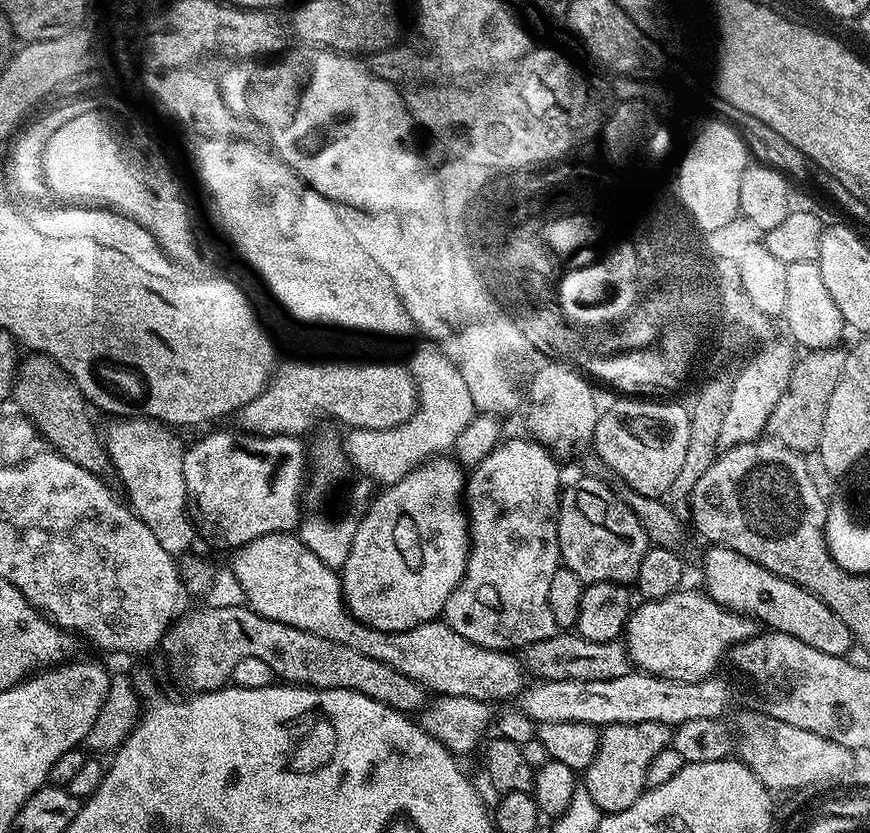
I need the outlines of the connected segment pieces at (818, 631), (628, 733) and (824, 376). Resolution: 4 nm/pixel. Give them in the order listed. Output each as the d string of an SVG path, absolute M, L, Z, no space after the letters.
M719 546L707 550L708 569L704 572L702 588L711 600L727 606L740 616L751 616L765 629L799 638L806 642L806 646L822 650L822 654L849 655L848 651L854 647L853 634L846 622L842 622L842 618L838 618L838 614L834 614L834 610L822 602L822 598L794 582L783 580L778 574L766 570L766 566L758 566L758 562L734 550Z
M638 722L637 724L609 724L600 733L598 754L594 762L582 773L582 788L594 798L601 813L621 812L648 788L648 771L654 758L663 748L669 747L673 739L673 729L666 724L656 722Z
M838 348L814 350L797 361L788 390L778 402L766 429L777 443L801 454L809 454L810 451L813 453L819 447L826 411L834 396L834 389L841 380L841 372L847 364L847 353L840 351Z

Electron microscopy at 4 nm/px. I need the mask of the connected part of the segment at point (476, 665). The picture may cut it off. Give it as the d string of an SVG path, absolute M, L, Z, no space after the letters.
M299 535L263 536L235 549L232 573L242 586L247 607L262 618L285 623L321 638L350 646L375 661L398 670L437 697L457 696L485 702L508 700L526 688L526 669L511 651L479 648L458 634L443 619L428 620L405 632L379 632L357 624L344 603L344 590L337 569L326 566L301 542Z

